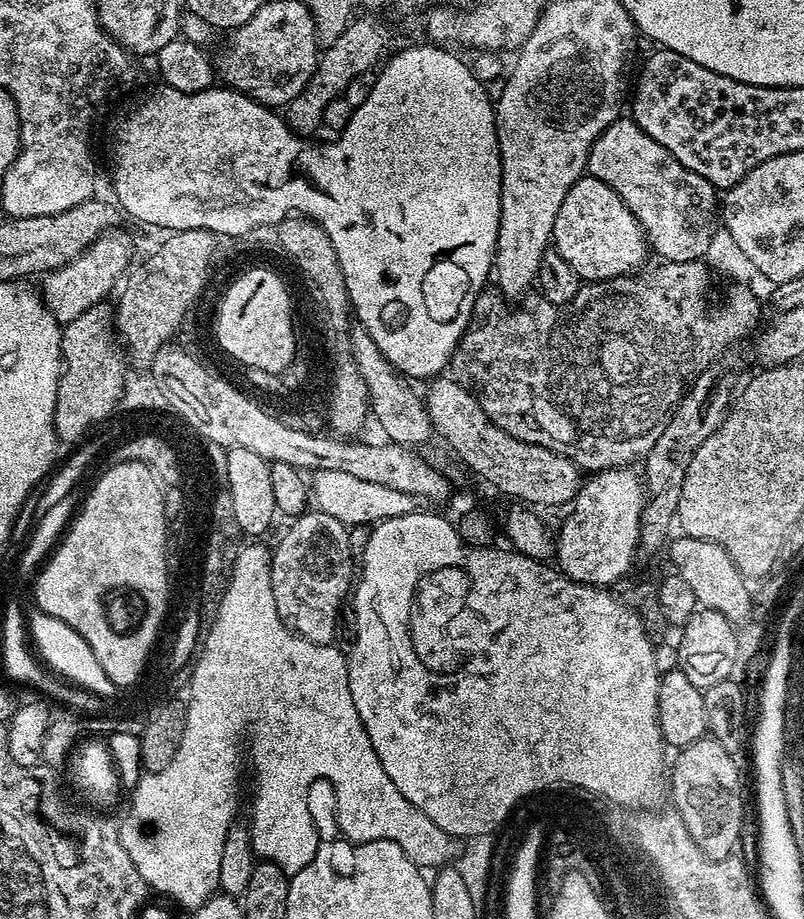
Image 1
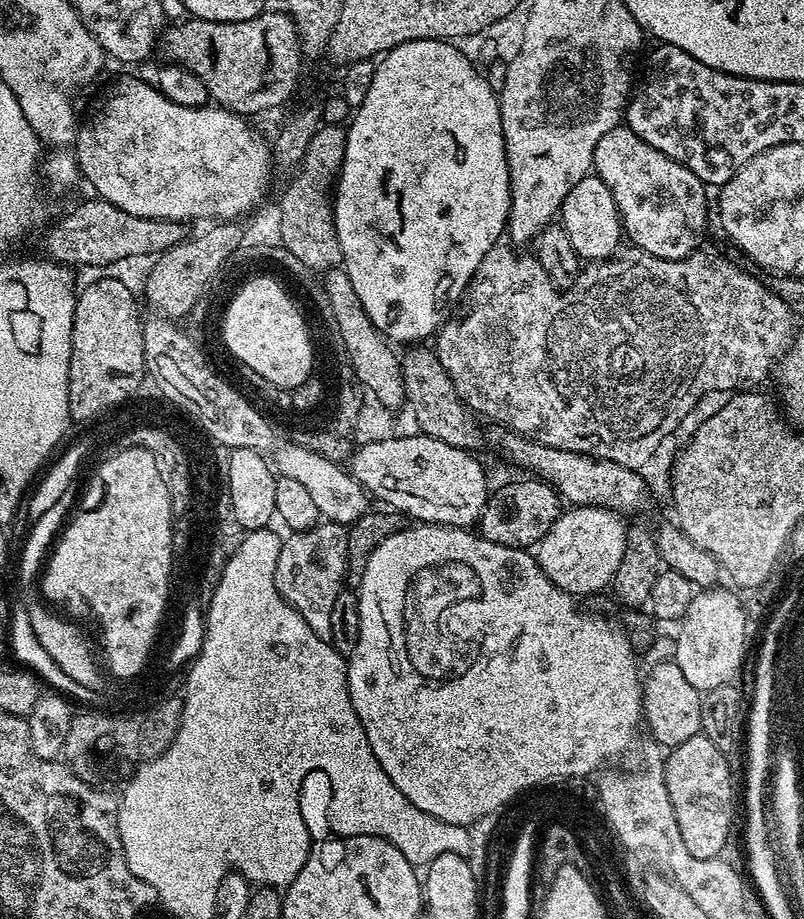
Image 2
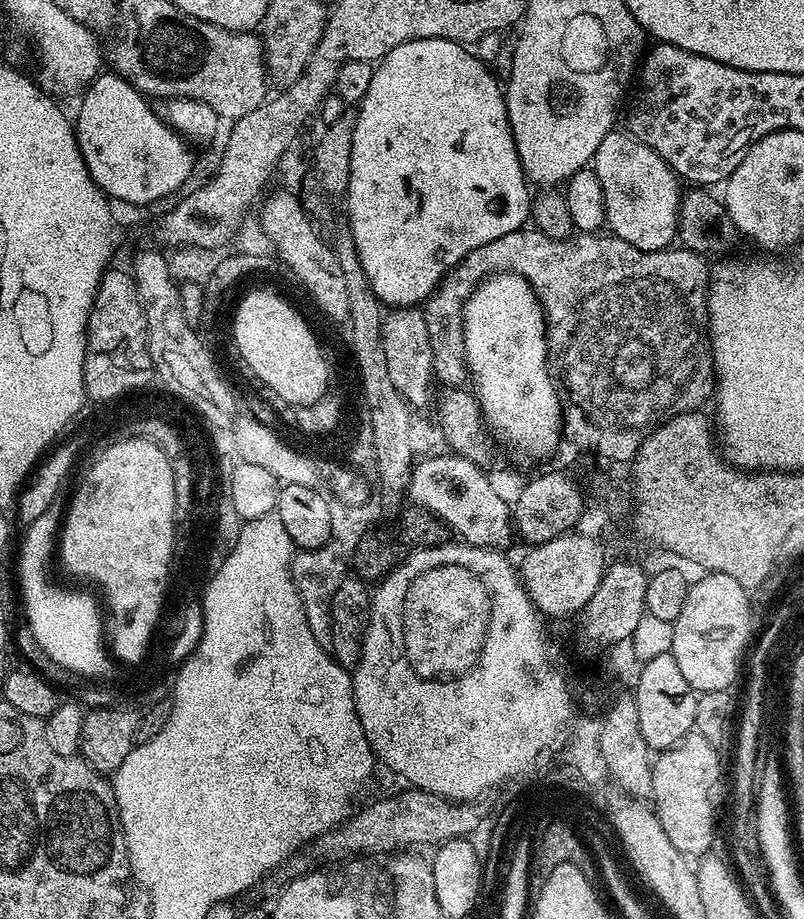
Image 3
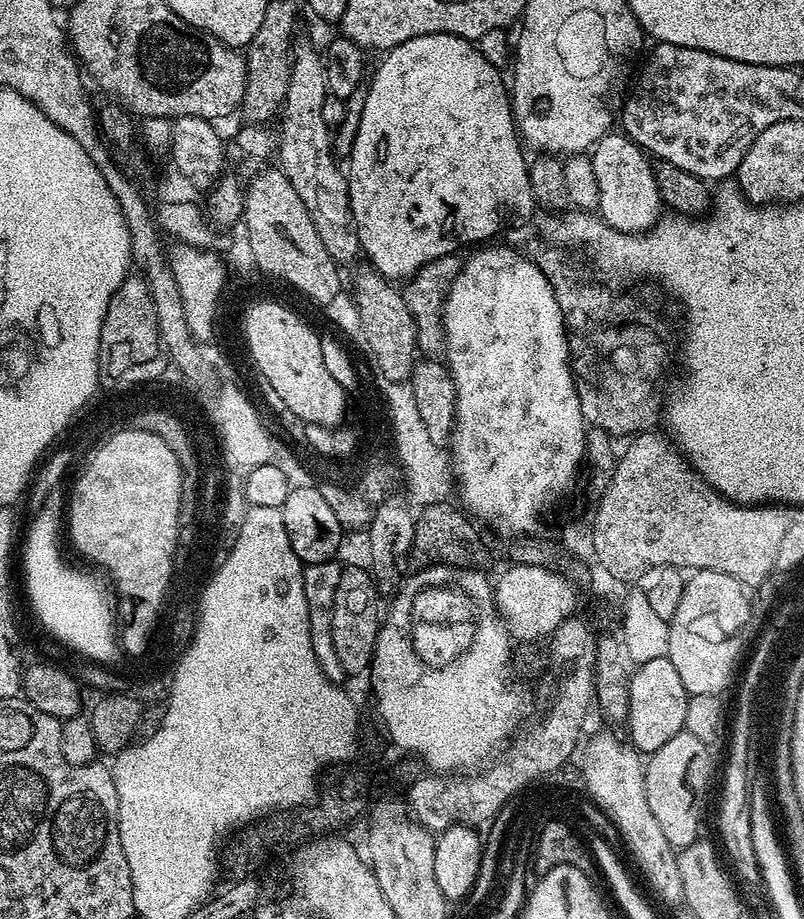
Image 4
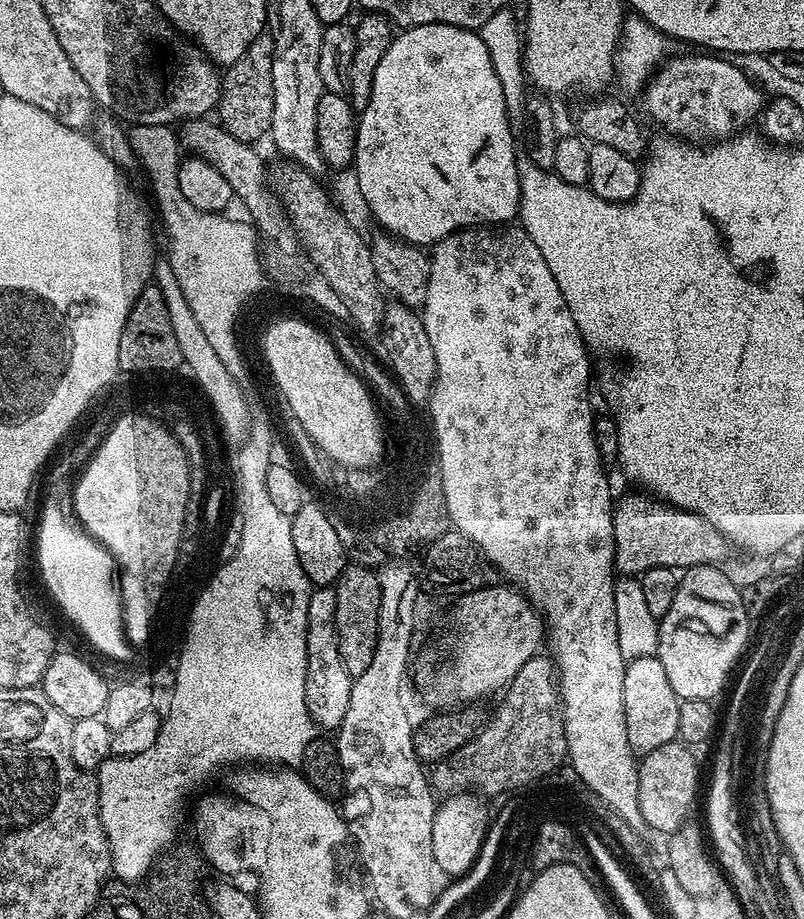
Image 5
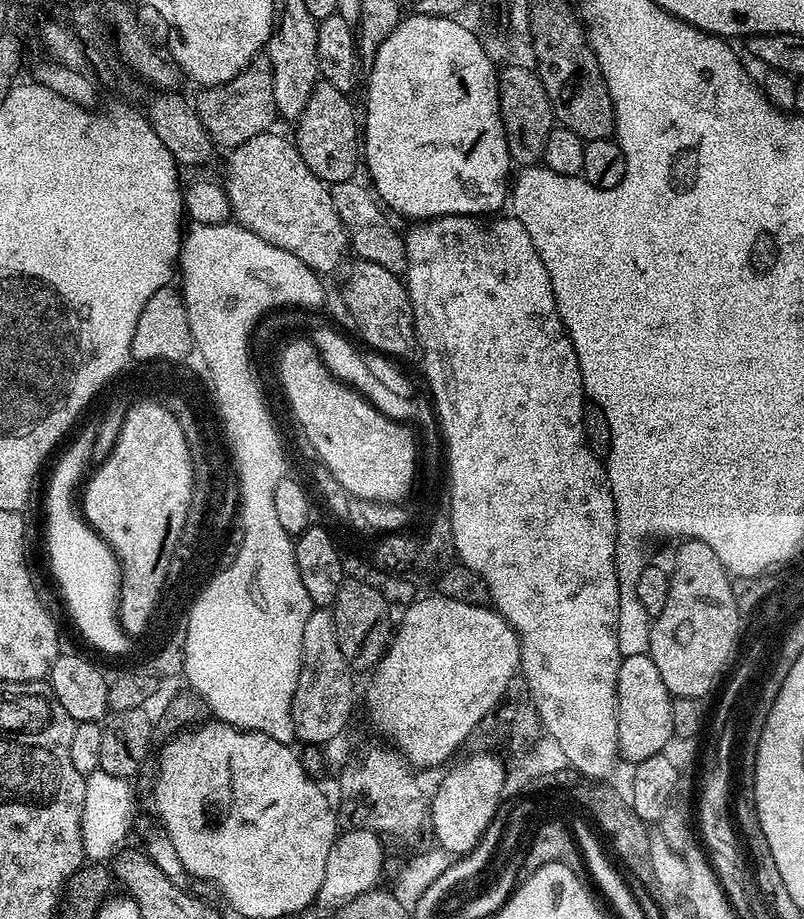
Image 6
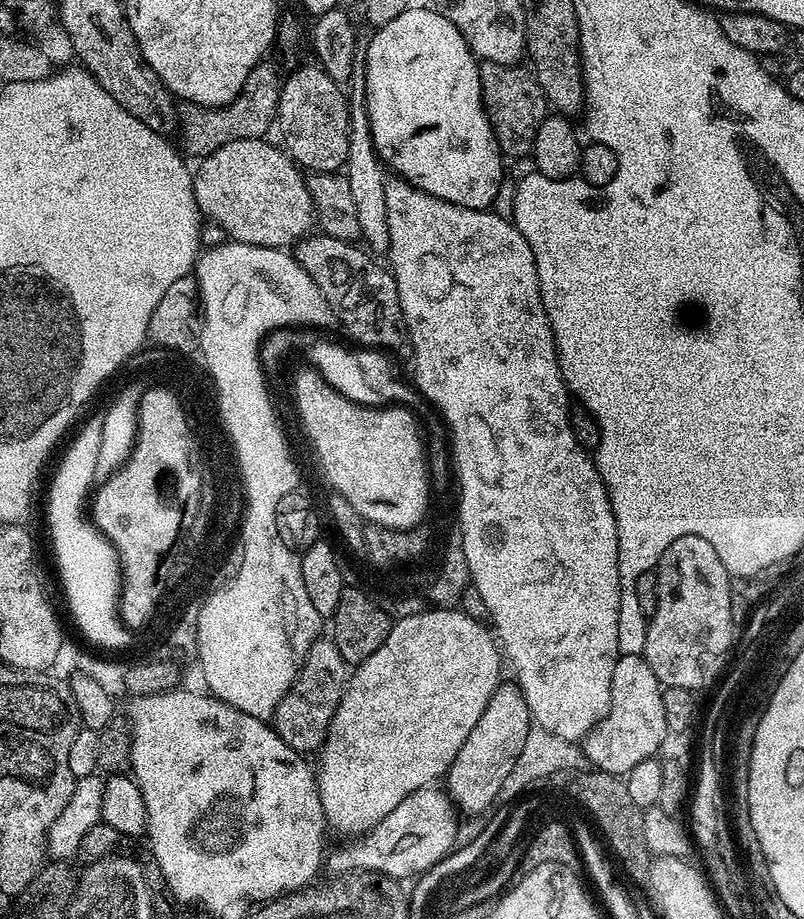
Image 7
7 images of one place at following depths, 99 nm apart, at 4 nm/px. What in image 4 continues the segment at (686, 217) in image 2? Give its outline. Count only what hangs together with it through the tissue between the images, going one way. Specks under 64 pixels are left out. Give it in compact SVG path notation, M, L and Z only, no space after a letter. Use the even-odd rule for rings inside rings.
M612 130L596 143L591 149L590 155L594 175L598 177L598 202L600 203L598 215L600 219L619 232L646 232L655 226L656 221L662 215L662 201L649 153L645 152L639 144L635 144L632 137Z

